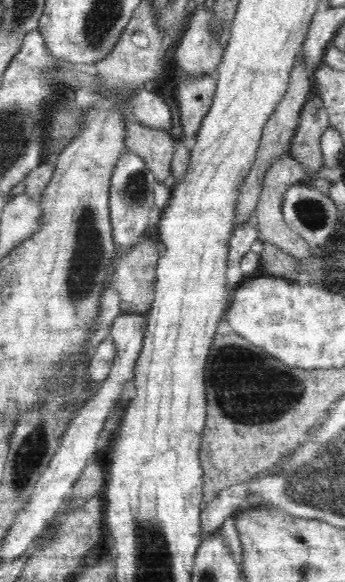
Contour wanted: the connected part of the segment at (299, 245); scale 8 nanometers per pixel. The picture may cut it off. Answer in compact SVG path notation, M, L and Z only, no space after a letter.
M281 154L282 158L278 159L263 178L263 186L261 186L261 196L257 203L256 214L258 230L262 242L271 242L275 246L279 246L281 250L295 257L296 263L304 265L308 263L315 255L312 254L310 245L286 225L282 202L285 191L295 183L304 183L309 179L308 175L303 171L297 160L294 160L290 154Z

